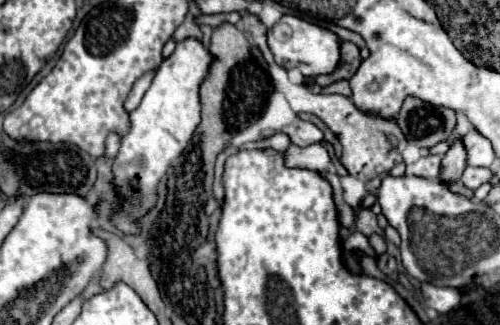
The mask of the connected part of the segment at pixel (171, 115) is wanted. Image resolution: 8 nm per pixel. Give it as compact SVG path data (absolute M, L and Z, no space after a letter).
M187 37L179 41L175 51L155 71L151 87L145 91L139 107L129 113L131 129L121 139L121 149L113 163L113 181L119 195L125 195L121 211L113 223L123 233L137 233L135 219L155 205L157 181L165 175L169 163L183 153L197 127L197 121L201 121L199 85L207 77L211 65L213 55L199 39Z

